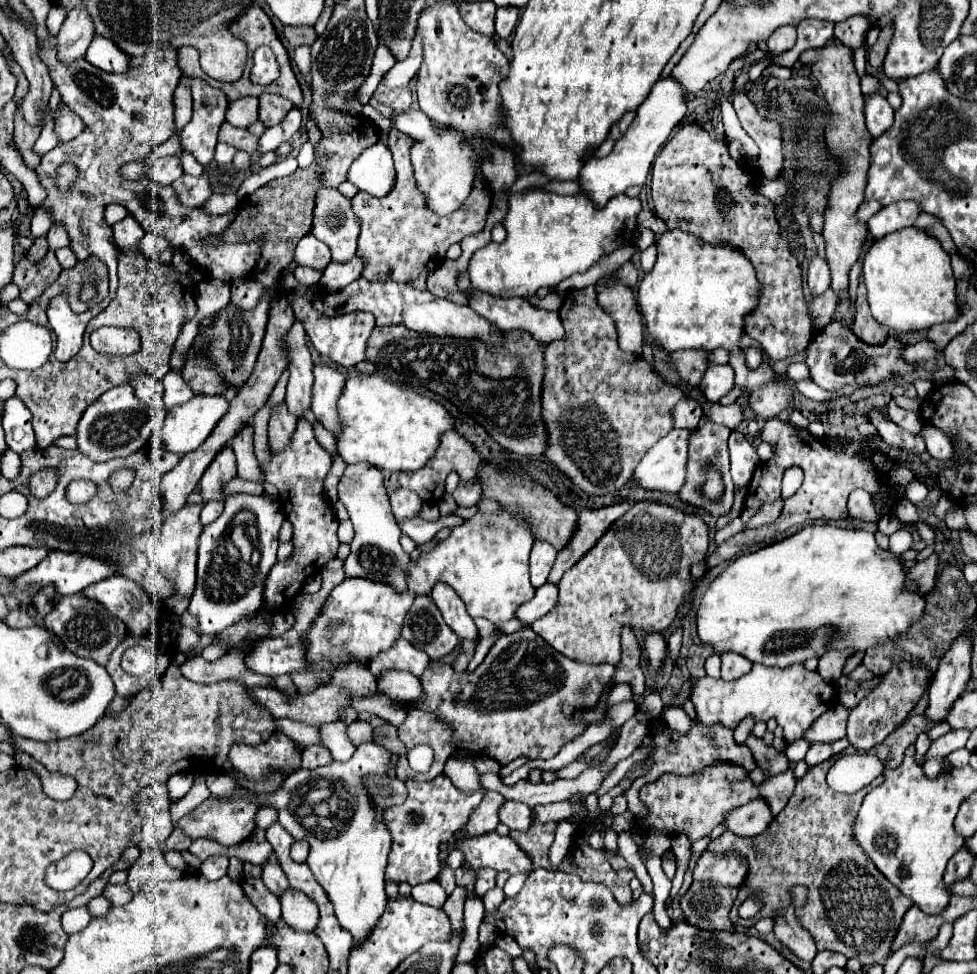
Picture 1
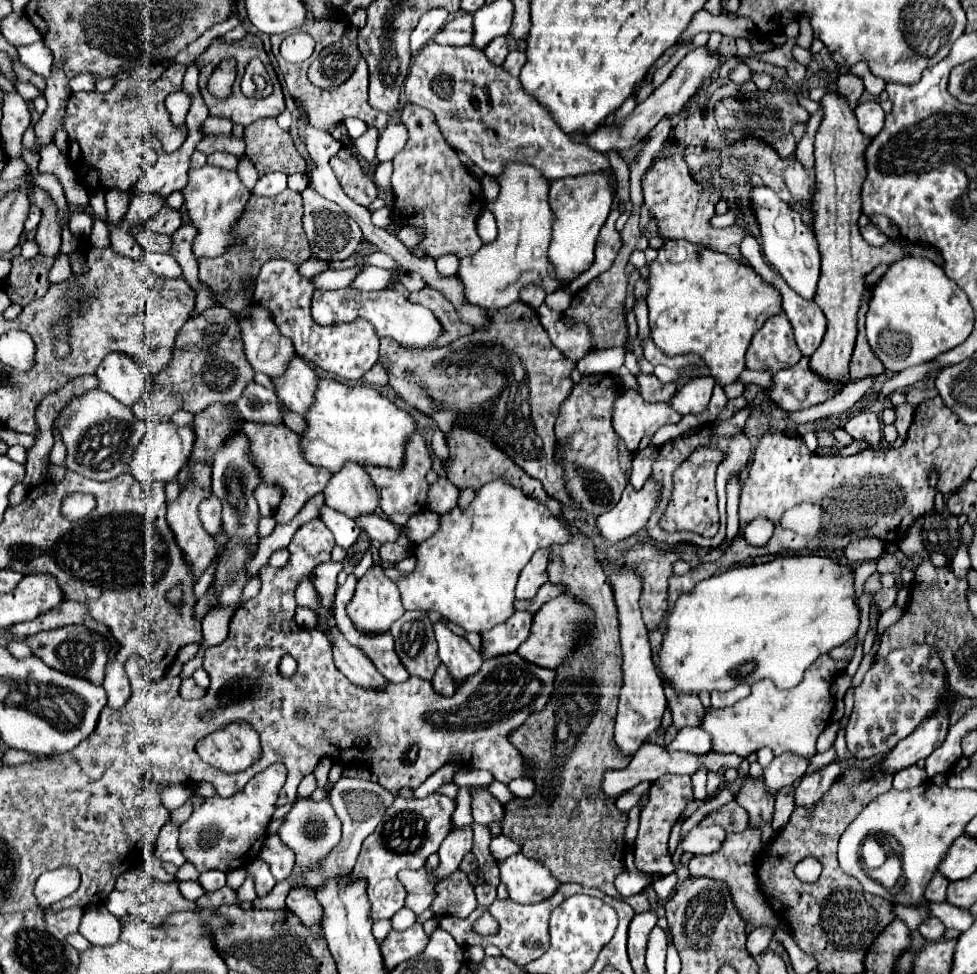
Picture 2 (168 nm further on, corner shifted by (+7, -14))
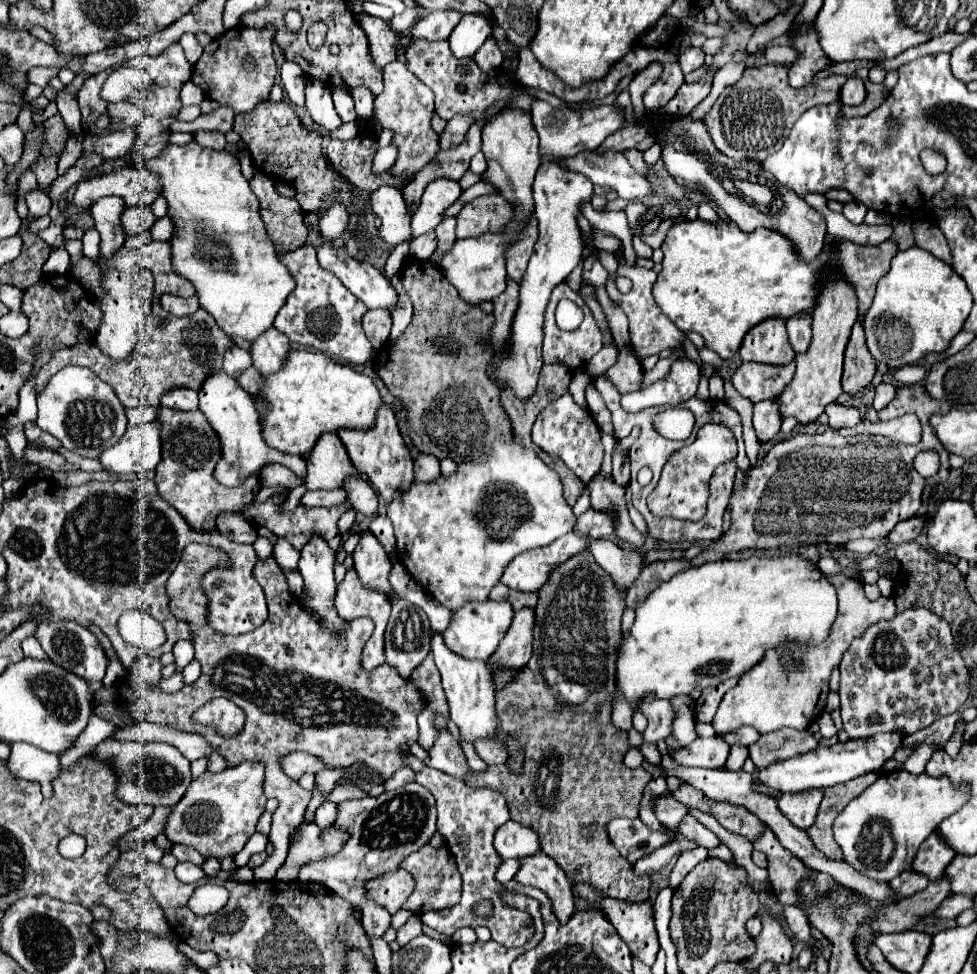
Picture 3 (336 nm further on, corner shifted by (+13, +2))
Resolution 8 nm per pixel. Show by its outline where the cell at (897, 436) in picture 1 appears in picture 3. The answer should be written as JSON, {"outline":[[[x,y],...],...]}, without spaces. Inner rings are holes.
{"outline":[[[829,404],[825,408],[825,414],[829,416],[829,428],[833,428],[833,430],[839,430],[839,428],[845,428],[845,426],[855,426],[863,420],[861,412],[855,406]]]}

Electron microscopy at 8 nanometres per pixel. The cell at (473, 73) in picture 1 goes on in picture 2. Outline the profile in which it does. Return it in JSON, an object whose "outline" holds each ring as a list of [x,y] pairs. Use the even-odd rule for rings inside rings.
{"outline":[[[423,46],[409,68],[405,100],[429,108],[445,142],[457,152],[467,154],[489,176],[499,176],[511,162],[531,164],[547,180],[611,168],[601,152],[561,132],[549,112],[533,96],[523,92],[519,78],[489,64],[481,48]]]}

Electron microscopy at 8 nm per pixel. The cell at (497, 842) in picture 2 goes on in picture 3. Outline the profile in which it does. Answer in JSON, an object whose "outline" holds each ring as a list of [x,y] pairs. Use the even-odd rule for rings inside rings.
{"outline":[[[509,820],[495,834],[495,850],[501,858],[523,858],[541,852],[539,836],[535,830]]]}

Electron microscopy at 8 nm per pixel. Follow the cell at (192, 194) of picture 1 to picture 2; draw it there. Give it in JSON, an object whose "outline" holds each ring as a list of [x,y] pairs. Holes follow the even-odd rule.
{"outline":[[[163,206],[161,208],[161,212],[157,212],[149,222],[147,222],[147,226],[153,230],[153,232],[159,232],[159,234],[173,234],[173,232],[177,232],[177,228],[181,226],[181,222],[183,222],[183,214],[181,214],[181,210],[175,210],[175,208],[171,208],[171,206]]]}

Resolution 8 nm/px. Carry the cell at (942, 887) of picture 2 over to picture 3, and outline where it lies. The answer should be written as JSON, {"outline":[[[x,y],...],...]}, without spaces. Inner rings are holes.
{"outline":[[[901,872],[897,878],[893,878],[887,886],[891,888],[891,892],[895,892],[895,900],[913,896],[915,892],[921,892],[925,886],[929,884],[929,880],[917,872]]]}

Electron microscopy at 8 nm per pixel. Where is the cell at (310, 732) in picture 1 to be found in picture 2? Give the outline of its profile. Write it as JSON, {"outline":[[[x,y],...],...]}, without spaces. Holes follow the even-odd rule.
{"outline":[[[329,758],[321,760],[321,764],[317,764],[317,768],[315,768],[315,776],[317,776],[317,784],[319,784],[319,786],[327,786],[327,774],[329,774],[331,764],[333,764],[333,762],[331,762]]]}

